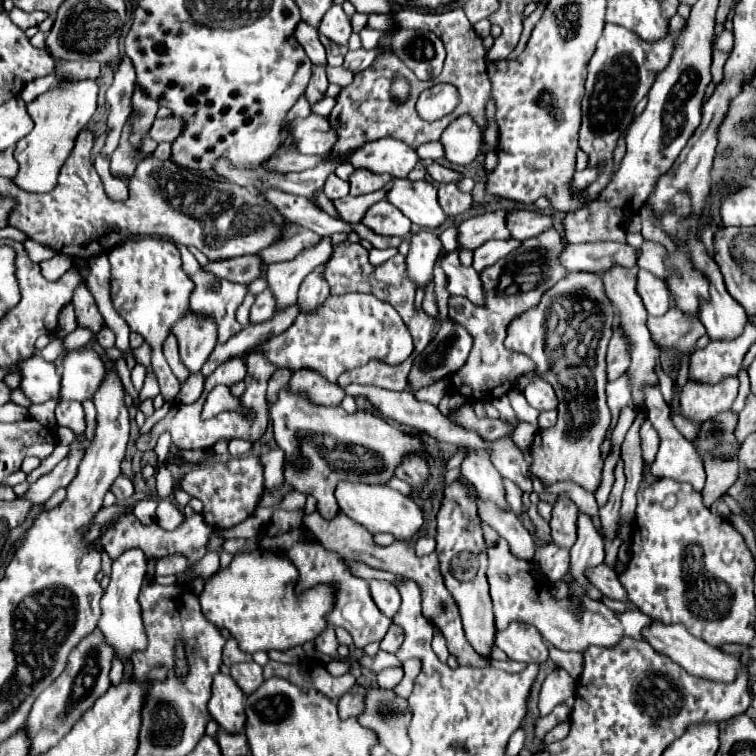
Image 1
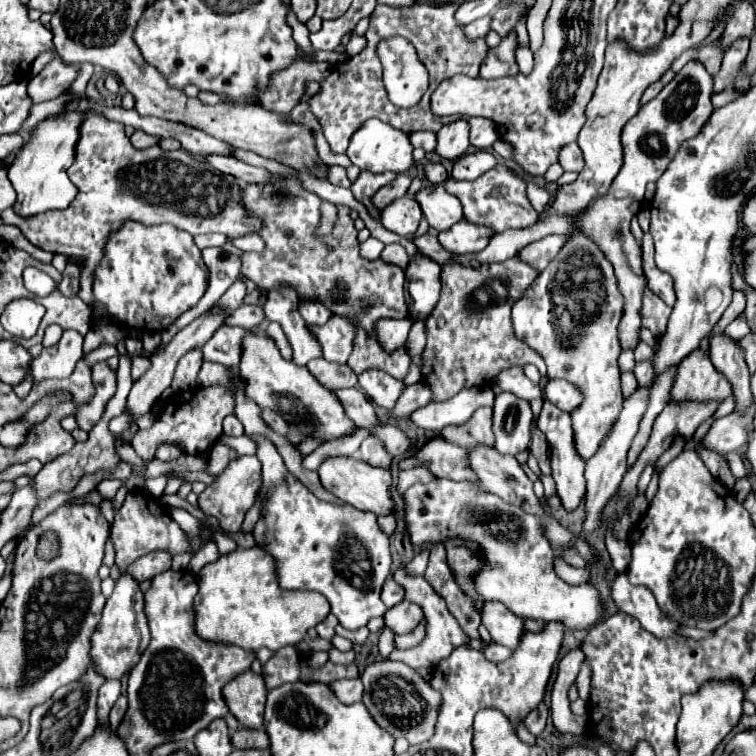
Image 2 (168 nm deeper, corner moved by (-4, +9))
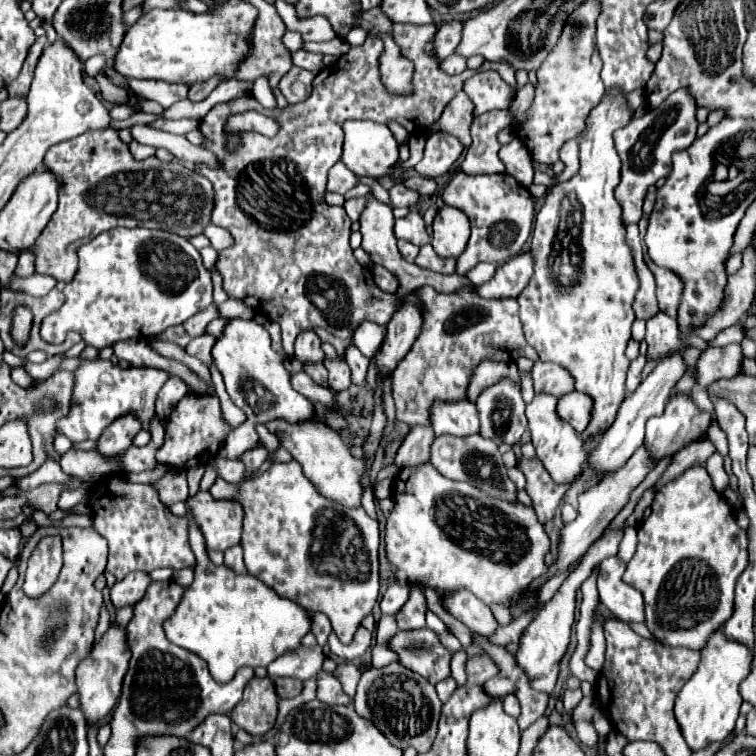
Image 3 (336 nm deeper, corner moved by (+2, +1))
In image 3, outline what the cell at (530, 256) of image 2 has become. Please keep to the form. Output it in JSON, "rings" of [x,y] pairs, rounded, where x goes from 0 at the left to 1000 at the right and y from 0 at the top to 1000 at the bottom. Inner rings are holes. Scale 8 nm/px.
{"rings":[[[688,336],[688,341],[677,341],[672,352],[659,352],[656,365],[638,376],[630,378],[630,389],[640,397],[664,397],[675,392],[685,392],[688,384],[698,376],[698,368],[704,365],[704,339],[701,336]]]}

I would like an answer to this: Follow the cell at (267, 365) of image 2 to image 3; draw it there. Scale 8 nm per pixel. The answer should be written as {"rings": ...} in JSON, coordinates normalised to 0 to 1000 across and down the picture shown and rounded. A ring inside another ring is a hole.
{"rings":[[[304,421],[302,429],[296,431],[294,444],[288,444],[283,452],[280,474],[296,497],[299,519],[323,521],[325,529],[331,529],[331,534],[323,534],[325,540],[320,542],[325,545],[328,553],[336,553],[336,561],[357,558],[365,553],[376,553],[381,558],[397,558],[397,556],[415,553],[415,540],[410,529],[405,529],[397,519],[392,519],[384,511],[384,495],[376,487],[373,471],[360,463],[357,442],[339,423]]]}

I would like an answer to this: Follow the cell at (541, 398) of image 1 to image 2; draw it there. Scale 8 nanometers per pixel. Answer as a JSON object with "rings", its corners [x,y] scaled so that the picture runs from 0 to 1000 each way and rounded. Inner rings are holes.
{"rings":[[[725,503],[725,508],[720,511],[720,526],[749,545],[759,542],[759,537],[770,532],[770,521],[749,503]]]}

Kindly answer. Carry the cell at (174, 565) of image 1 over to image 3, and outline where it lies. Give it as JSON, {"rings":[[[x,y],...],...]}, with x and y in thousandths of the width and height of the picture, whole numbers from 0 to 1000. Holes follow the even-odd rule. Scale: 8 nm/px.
{"rings":[[[175,757],[164,767],[153,770],[146,778],[146,796],[151,804],[164,804],[164,802],[177,802],[188,788],[190,780],[198,772],[198,762],[190,757]]]}

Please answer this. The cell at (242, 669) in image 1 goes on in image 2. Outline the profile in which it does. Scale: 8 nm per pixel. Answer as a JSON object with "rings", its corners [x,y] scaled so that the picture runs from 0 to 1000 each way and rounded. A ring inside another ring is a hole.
{"rings":[[[376,854],[368,860],[349,881],[347,881],[347,897],[352,902],[352,910],[370,907],[373,902],[392,902],[394,899],[394,878],[397,865],[389,854]]]}

